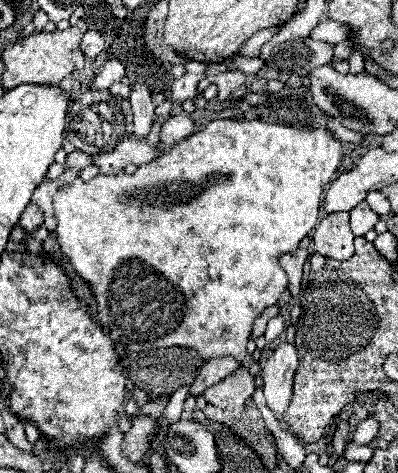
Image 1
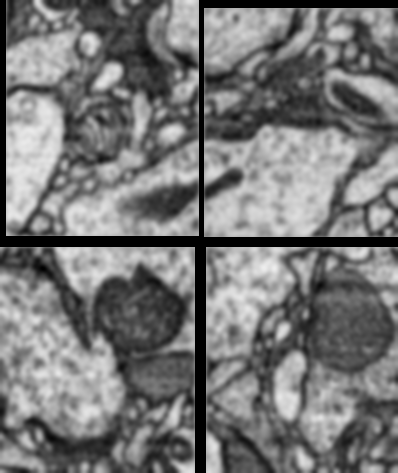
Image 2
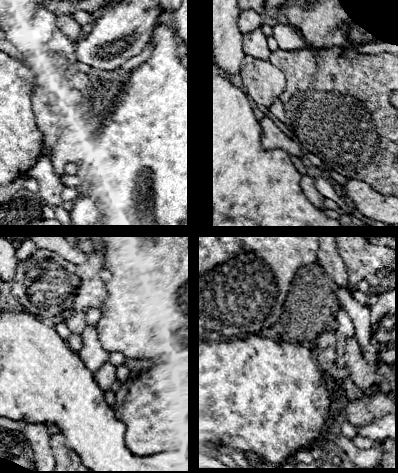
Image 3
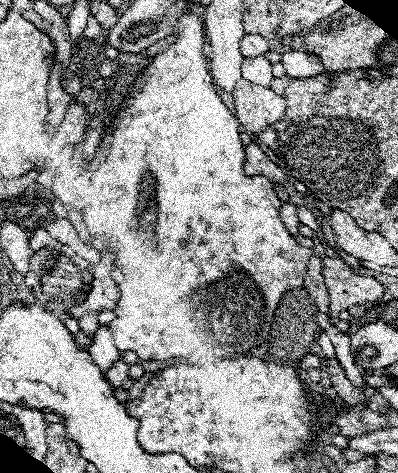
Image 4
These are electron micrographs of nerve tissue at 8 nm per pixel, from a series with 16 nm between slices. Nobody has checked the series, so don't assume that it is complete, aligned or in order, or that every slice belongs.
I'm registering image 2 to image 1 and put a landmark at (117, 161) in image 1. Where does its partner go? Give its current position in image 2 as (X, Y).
(117, 167)

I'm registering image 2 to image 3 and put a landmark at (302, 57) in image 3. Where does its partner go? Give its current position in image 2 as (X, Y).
(397, 269)

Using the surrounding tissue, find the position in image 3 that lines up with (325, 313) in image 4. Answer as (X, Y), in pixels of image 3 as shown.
(344, 286)

